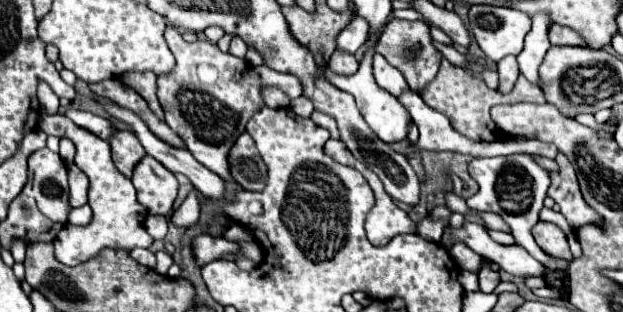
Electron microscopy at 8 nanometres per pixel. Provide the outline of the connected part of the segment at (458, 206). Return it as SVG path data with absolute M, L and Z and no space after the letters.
M446 191L444 199L446 199L446 205L451 211L461 213L464 216L468 215L468 206L464 199L458 199L452 191Z

